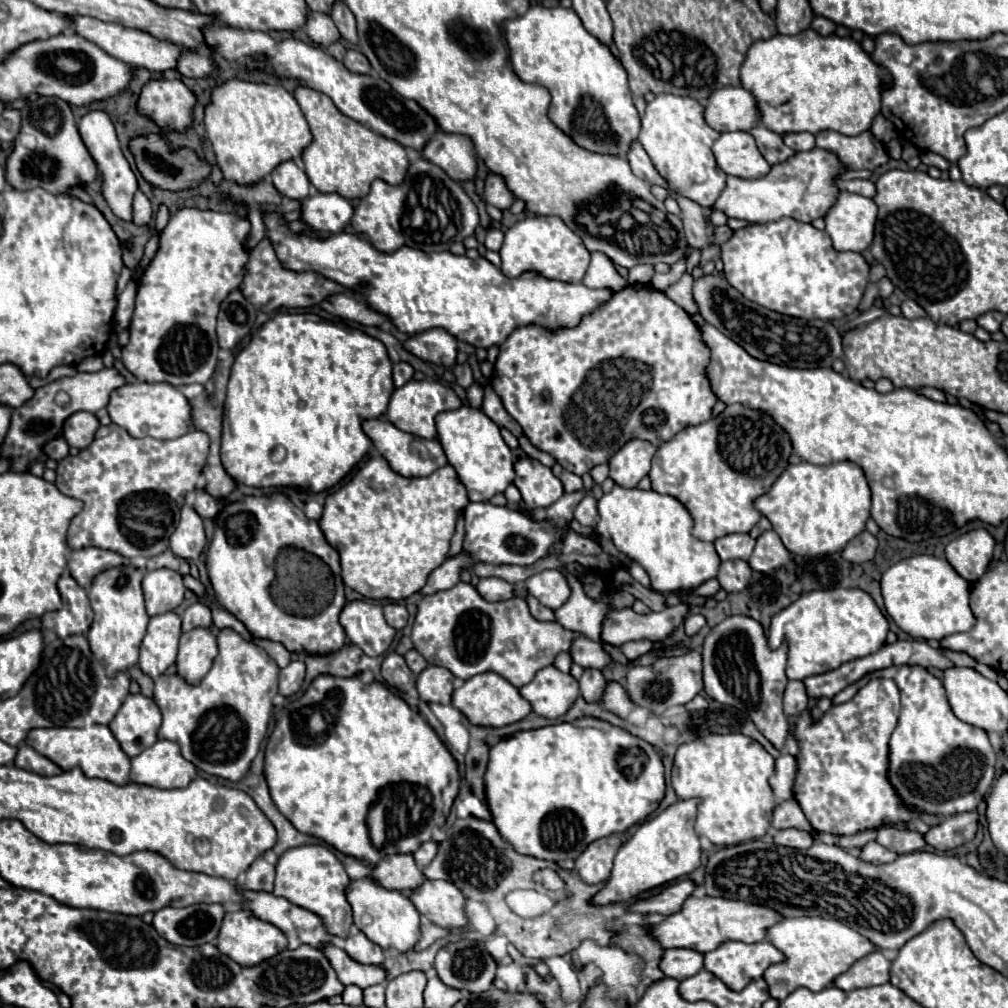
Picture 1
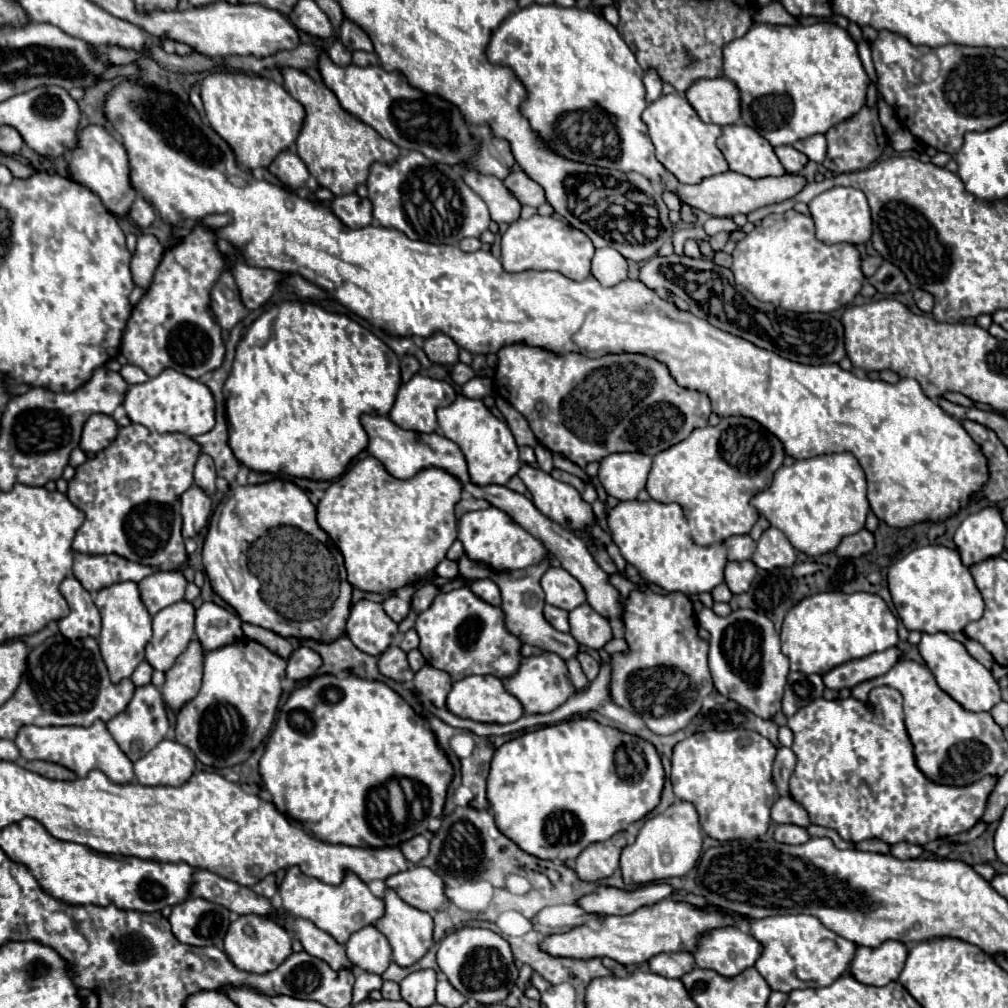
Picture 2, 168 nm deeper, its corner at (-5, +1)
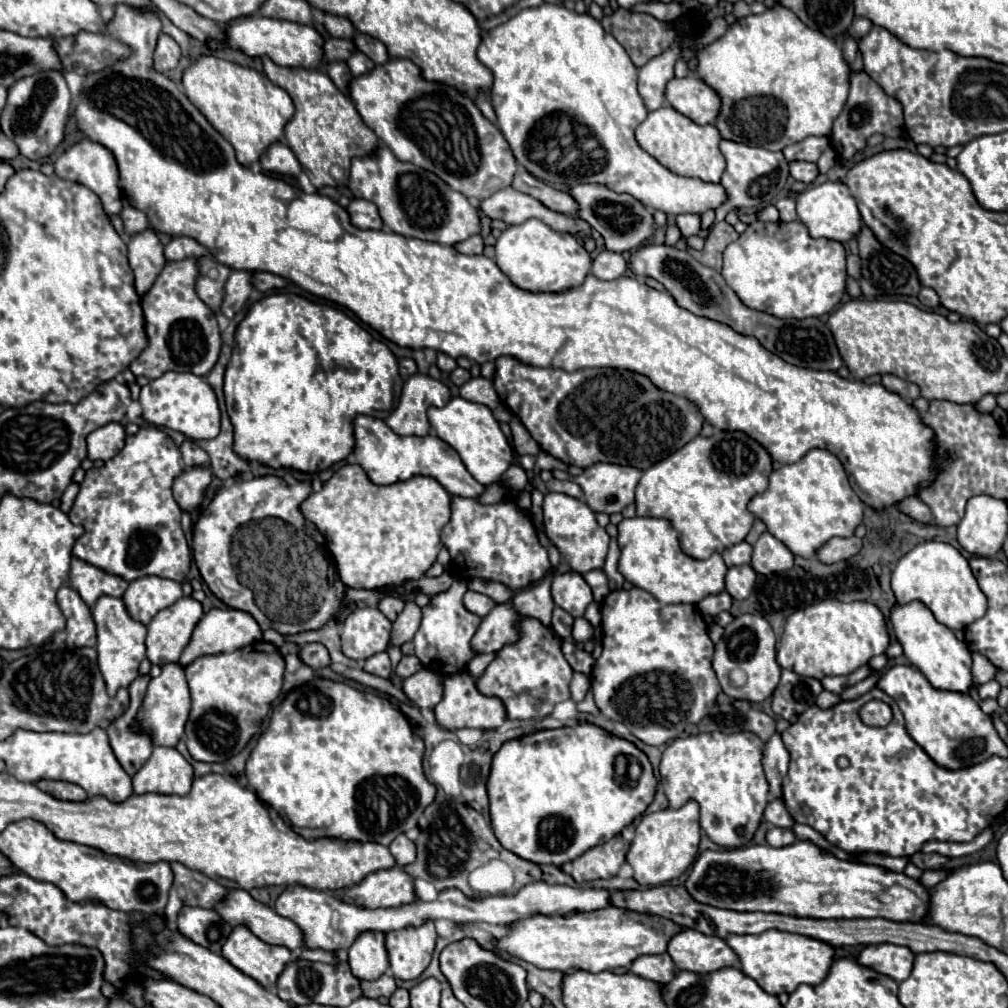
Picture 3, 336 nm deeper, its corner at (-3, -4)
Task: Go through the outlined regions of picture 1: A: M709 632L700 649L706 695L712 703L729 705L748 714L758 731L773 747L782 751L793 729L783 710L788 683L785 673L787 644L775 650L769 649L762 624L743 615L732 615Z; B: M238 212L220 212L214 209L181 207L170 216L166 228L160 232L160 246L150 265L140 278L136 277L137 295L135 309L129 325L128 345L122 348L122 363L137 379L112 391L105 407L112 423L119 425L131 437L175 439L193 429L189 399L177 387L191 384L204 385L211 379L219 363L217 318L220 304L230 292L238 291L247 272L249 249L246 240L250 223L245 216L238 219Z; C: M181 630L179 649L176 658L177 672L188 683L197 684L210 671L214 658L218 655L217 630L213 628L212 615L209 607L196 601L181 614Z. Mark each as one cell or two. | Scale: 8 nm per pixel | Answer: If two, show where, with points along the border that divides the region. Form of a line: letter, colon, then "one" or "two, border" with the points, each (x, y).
A: one
B: two, border (136, 381), (167, 382), (176, 387)
C: two, border (212, 626), (197, 626), (192, 630), (182, 632)

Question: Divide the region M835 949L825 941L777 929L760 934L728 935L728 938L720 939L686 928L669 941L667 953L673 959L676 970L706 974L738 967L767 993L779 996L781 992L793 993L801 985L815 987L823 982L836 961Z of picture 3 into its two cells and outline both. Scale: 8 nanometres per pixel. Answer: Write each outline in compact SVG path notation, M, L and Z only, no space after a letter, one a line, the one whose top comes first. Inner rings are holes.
M685 929L669 941L668 951L676 970L692 973L713 973L729 967L740 968L737 953L725 939L715 935L701 934L701 931Z
M769 929L760 934L728 935L725 941L739 956L741 971L770 995L779 996L781 992L790 994L801 985L815 987L829 975L836 961L836 947L830 943L777 929Z

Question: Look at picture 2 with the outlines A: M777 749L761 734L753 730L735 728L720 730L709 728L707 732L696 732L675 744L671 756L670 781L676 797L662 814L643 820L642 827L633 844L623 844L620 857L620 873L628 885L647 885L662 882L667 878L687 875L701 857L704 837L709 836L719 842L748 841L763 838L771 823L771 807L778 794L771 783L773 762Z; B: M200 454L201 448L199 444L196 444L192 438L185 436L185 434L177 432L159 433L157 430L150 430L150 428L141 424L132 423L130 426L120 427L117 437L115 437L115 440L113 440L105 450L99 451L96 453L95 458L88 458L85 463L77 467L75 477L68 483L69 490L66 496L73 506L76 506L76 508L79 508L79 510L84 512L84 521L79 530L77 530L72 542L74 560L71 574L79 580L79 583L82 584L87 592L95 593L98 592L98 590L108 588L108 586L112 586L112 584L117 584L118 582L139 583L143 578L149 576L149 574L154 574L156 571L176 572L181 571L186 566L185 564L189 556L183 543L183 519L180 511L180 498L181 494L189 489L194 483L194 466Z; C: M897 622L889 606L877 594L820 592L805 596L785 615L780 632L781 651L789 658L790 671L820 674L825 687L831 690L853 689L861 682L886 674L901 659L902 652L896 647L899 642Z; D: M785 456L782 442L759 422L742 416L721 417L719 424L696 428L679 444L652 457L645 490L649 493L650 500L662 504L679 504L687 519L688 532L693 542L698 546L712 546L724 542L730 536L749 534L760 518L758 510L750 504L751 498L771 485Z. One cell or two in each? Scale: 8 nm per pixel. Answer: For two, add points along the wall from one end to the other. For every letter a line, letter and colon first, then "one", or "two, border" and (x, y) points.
A: two, border (677, 800), (690, 801), (694, 805), (701, 831), (705, 835)
B: two, border (74, 553), (117, 553), (142, 565), (153, 566), (156, 570)
C: two, border (895, 646), (875, 651), (859, 659), (845, 661), (829, 669), (822, 677)
D: one

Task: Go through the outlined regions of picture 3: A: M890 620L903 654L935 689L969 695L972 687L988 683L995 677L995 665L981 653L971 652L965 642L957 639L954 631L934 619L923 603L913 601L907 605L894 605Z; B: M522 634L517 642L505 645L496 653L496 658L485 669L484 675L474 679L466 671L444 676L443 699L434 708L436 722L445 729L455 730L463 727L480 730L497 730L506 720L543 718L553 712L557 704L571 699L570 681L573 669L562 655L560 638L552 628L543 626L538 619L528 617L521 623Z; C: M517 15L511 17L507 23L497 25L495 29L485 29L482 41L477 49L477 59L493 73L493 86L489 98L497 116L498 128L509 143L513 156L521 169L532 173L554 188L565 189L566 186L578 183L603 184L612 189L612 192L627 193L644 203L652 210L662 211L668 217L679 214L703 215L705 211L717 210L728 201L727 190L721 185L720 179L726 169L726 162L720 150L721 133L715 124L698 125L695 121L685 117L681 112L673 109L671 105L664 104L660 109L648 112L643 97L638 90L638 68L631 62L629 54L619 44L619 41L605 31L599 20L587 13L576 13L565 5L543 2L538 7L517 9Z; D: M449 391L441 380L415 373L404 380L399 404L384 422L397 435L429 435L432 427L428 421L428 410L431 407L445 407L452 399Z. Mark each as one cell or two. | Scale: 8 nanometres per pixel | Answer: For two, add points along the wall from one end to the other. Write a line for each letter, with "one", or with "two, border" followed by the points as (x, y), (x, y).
A: two, border (972, 652), (970, 670), (973, 680), (977, 685)
B: two, border (476, 679), (476, 686), (484, 694), (496, 696), (500, 700), (504, 705), (508, 719)
C: two, border (648, 112), (634, 129), (634, 140), (645, 151), (672, 172), (719, 182)
D: one

